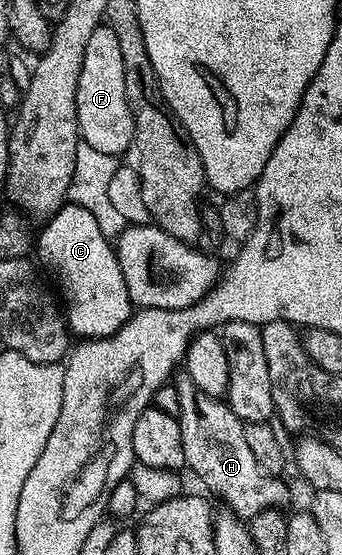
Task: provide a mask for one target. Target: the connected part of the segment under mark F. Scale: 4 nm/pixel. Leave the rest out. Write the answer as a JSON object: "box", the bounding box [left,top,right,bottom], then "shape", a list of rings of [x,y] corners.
{"box":[76,26,136,158],"shape":[[[101,26],[90,34],[90,42],[86,46],[86,58],[82,58],[82,70],[78,74],[76,87],[76,121],[80,127],[81,141],[89,143],[94,149],[103,154],[117,158],[123,157],[123,152],[133,147],[136,139],[136,113],[128,101],[126,92],[126,66],[122,46],[118,42],[118,34],[107,26]]]}

